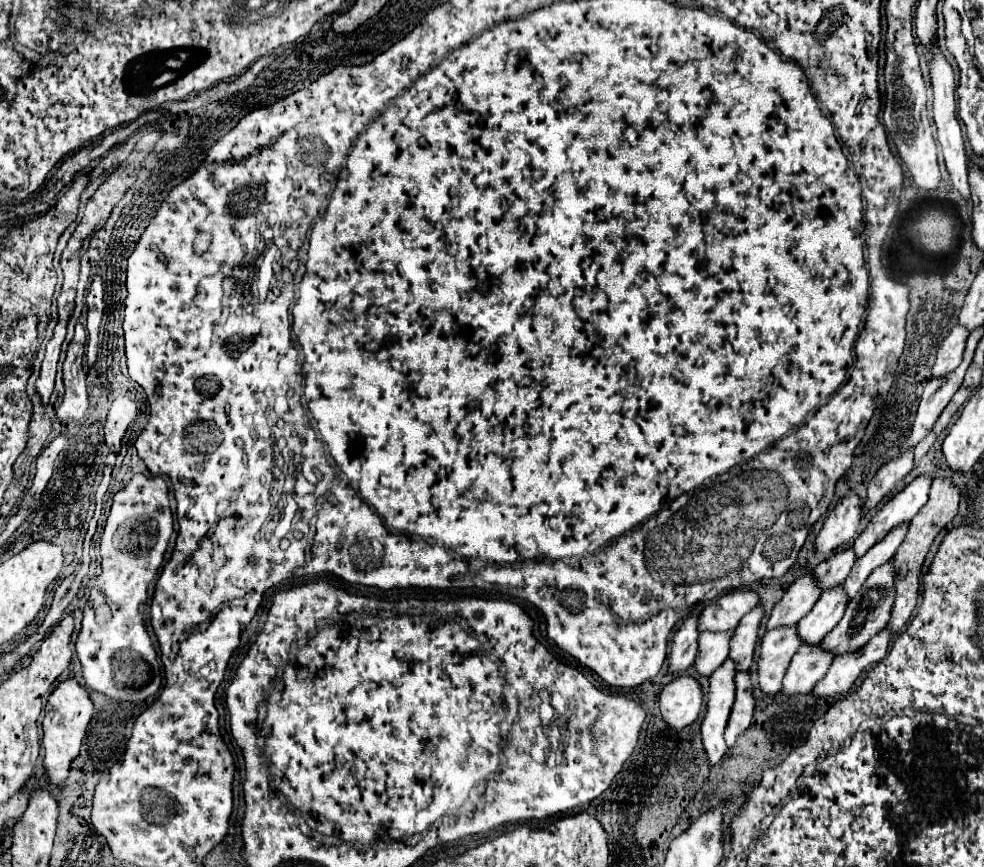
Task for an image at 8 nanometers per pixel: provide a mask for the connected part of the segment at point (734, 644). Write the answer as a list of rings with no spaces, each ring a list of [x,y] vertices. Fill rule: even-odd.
[[[756,604],[752,612],[744,614],[740,624],[736,626],[734,638],[730,642],[730,658],[736,662],[736,670],[748,670],[752,664],[752,656],[758,644],[758,628],[764,618],[764,606]]]

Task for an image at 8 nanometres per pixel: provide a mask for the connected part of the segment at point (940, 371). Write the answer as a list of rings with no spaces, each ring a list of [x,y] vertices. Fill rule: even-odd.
[[[956,324],[950,334],[940,342],[940,348],[936,352],[936,362],[932,366],[932,376],[944,376],[952,372],[960,362],[964,354],[964,344],[968,338],[968,330],[960,324]]]

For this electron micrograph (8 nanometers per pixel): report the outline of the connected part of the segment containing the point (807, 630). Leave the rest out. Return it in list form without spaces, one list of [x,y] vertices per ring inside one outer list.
[[[842,584],[838,588],[824,590],[814,608],[798,622],[798,634],[802,642],[808,644],[820,642],[840,622],[846,606],[848,606],[848,596],[844,596]]]

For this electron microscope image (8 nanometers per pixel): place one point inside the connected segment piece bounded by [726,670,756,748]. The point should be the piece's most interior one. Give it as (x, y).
(743, 709)

